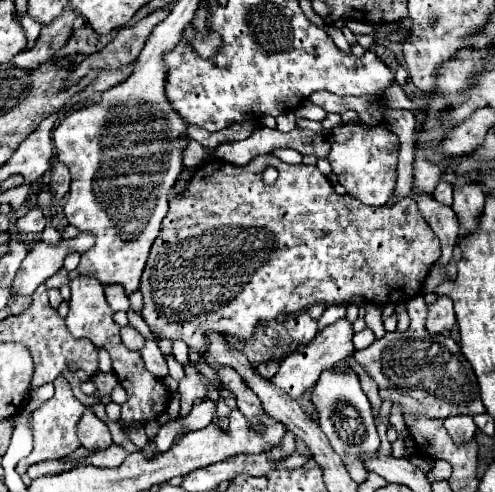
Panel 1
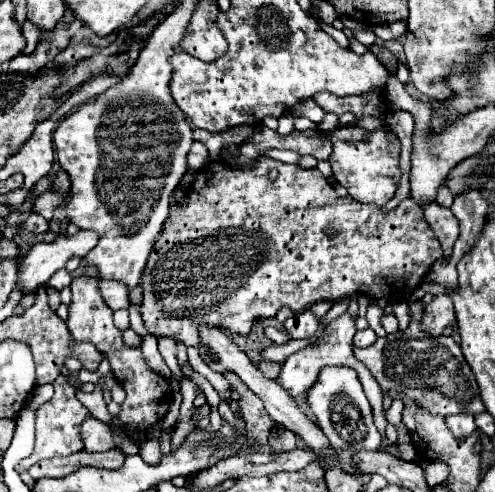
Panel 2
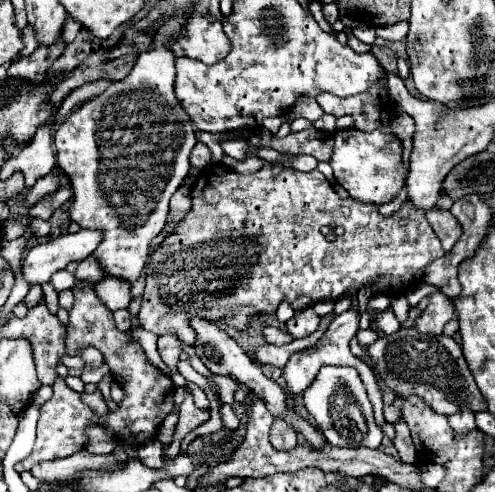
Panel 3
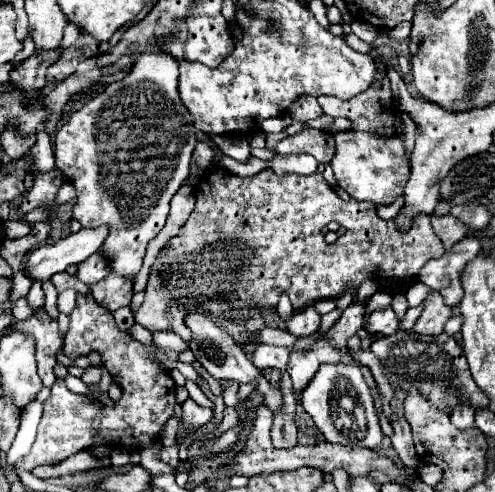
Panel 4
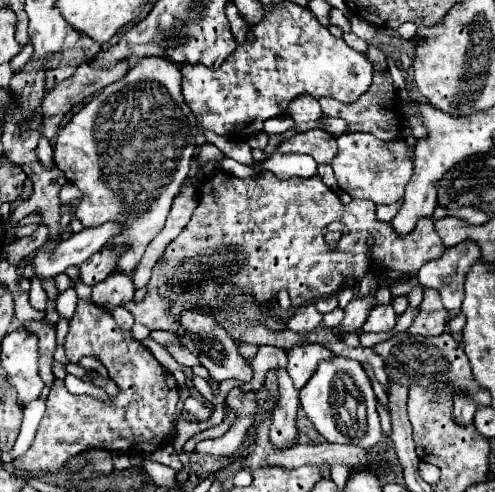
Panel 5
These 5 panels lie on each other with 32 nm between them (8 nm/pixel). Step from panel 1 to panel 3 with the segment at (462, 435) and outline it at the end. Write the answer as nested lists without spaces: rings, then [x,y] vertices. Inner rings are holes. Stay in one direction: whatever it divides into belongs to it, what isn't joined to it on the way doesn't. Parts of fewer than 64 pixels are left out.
[[[460,410],[460,412],[452,414],[452,416],[448,416],[448,420],[452,422],[452,428],[456,432],[460,432],[460,434],[470,432],[472,428],[476,428],[476,424],[474,424],[474,412],[470,412],[470,410]]]

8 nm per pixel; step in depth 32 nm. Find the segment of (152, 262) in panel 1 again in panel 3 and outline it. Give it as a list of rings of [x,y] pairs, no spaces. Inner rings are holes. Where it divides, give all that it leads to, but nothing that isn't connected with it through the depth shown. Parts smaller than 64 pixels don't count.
[[[266,162],[262,170],[254,172],[254,174],[238,174],[234,170],[228,170],[226,166],[222,164],[212,164],[208,166],[202,176],[198,178],[196,186],[192,188],[192,210],[188,212],[188,216],[178,224],[176,232],[170,234],[162,246],[154,252],[152,256],[152,262],[148,266],[148,276],[146,276],[146,290],[144,290],[144,302],[142,302],[142,308],[138,312],[138,320],[142,324],[142,328],[154,332],[154,334],[176,334],[182,342],[186,344],[192,344],[194,340],[194,332],[188,324],[188,316],[206,316],[206,320],[212,320],[212,322],[226,322],[238,330],[246,330],[248,328],[248,320],[254,316],[254,314],[274,314],[278,304],[282,300],[288,300],[290,306],[294,310],[304,310],[320,300],[338,300],[340,296],[346,296],[346,294],[354,294],[358,292],[360,288],[364,288],[366,282],[372,284],[374,288],[374,294],[388,294],[388,296],[396,296],[396,294],[406,294],[406,290],[414,284],[414,282],[420,282],[420,276],[422,276],[422,270],[428,266],[428,262],[432,262],[434,258],[440,258],[444,256],[444,250],[442,250],[442,244],[438,240],[438,236],[434,234],[434,230],[430,228],[428,220],[426,220],[426,214],[420,212],[420,210],[412,210],[408,202],[402,204],[402,208],[390,216],[390,218],[384,218],[380,212],[378,212],[378,206],[376,204],[366,204],[366,202],[356,202],[354,198],[340,198],[334,188],[330,186],[330,182],[318,172],[308,172],[308,174],[302,174],[302,172],[296,172],[296,170],[282,170],[280,174],[274,174],[270,164]],[[330,224],[336,224],[338,228],[344,230],[344,234],[336,236],[334,242],[328,242],[322,234],[322,228],[324,226],[330,226]]]

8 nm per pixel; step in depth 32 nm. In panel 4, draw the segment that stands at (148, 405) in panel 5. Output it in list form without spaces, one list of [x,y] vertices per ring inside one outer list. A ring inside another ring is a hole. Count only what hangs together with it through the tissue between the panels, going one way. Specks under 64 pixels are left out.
[[[78,296],[74,310],[80,310],[82,314],[72,312],[70,316],[70,330],[64,338],[64,354],[76,360],[78,356],[98,352],[106,370],[110,370],[112,378],[122,386],[122,396],[115,402],[114,408],[100,408],[89,397],[70,392],[64,380],[57,378],[51,388],[50,398],[44,404],[36,442],[30,454],[14,464],[16,468],[34,470],[36,466],[58,464],[80,450],[88,450],[90,446],[100,444],[98,438],[102,438],[104,444],[124,450],[150,448],[160,440],[162,430],[174,416],[176,384],[172,376],[148,356],[148,350],[140,342],[136,342],[130,332],[118,330],[112,312],[98,306],[92,296]]]

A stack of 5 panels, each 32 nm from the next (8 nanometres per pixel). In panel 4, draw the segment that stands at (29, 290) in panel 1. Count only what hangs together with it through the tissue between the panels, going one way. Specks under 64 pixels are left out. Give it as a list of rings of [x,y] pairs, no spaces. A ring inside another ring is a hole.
[[[110,226],[82,228],[78,234],[60,238],[52,246],[40,246],[28,254],[26,270],[32,280],[50,280],[54,274],[64,272],[70,264],[80,264],[98,252],[110,234]]]

